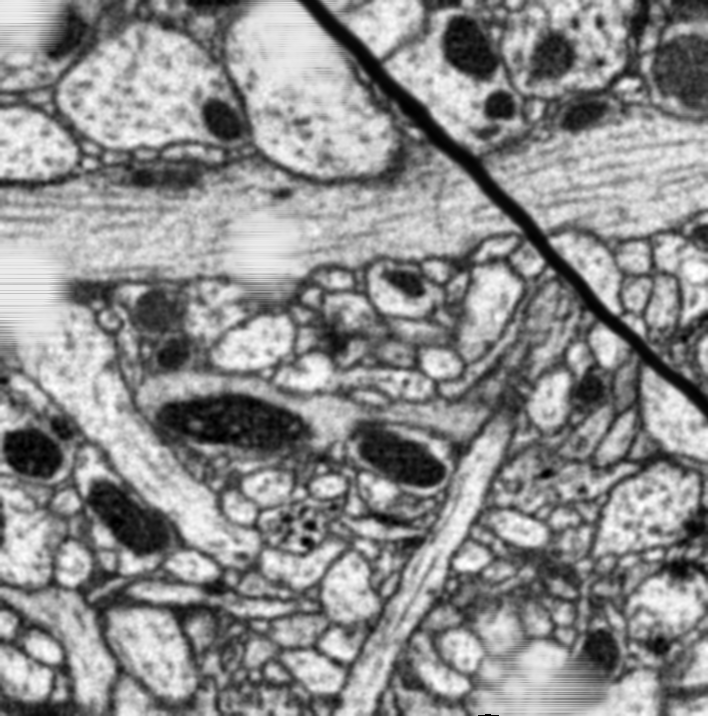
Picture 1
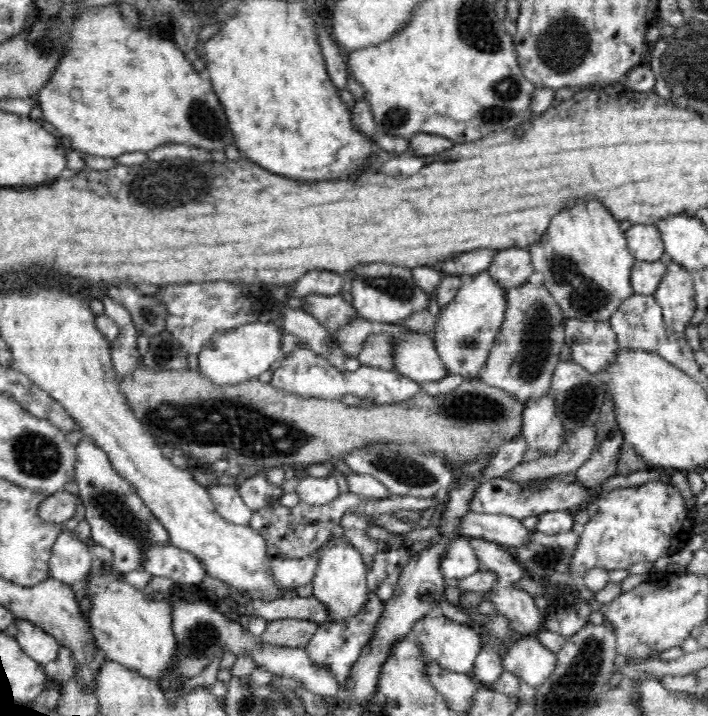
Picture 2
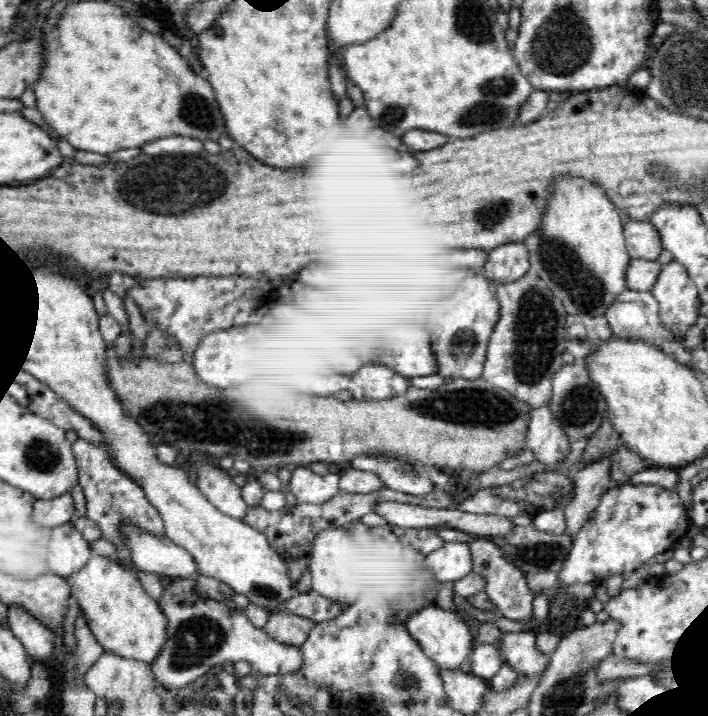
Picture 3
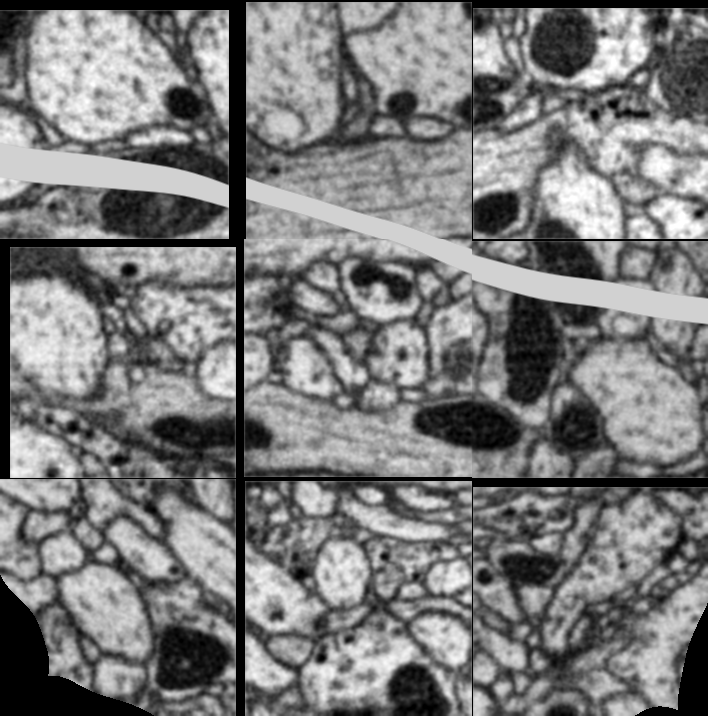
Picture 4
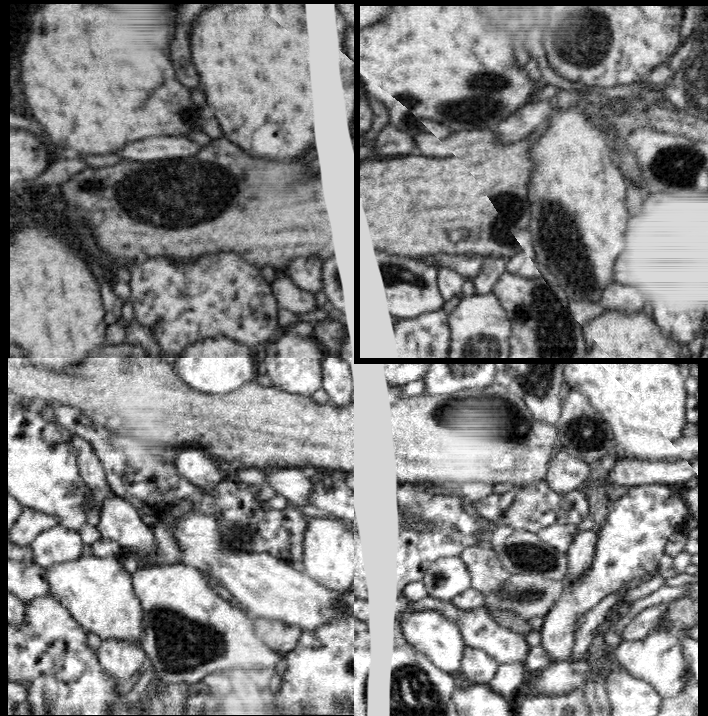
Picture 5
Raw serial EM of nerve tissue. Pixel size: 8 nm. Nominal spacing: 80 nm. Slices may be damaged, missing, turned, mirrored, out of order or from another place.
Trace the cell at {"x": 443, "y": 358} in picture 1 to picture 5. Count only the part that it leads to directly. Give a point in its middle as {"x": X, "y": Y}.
{"x": 418, "y": 349}

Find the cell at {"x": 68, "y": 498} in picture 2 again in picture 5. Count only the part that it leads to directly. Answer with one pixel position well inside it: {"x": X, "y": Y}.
{"x": 32, "y": 523}

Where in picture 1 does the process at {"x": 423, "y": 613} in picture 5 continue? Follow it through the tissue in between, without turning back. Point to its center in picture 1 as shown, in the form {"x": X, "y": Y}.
{"x": 459, "y": 647}

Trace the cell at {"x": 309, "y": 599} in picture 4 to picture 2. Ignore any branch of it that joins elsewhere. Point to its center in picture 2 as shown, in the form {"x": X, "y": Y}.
{"x": 54, "y": 338}

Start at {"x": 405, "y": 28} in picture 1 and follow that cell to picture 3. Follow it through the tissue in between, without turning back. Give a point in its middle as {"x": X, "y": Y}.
{"x": 355, "y": 15}

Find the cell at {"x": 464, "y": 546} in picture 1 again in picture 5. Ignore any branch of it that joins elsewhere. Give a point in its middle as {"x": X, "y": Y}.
{"x": 447, "y": 579}

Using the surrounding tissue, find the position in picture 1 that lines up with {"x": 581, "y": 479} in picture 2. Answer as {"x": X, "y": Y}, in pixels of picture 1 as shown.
{"x": 590, "y": 470}

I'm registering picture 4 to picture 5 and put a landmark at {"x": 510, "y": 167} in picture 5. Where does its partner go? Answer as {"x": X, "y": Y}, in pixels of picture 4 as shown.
{"x": 498, "y": 168}

